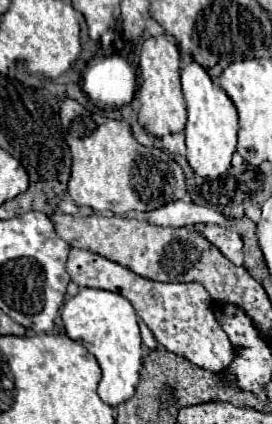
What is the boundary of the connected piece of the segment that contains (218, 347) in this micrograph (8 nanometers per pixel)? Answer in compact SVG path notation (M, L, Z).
M70 249L68 261L66 261L66 271L70 279L78 287L96 287L96 289L106 289L124 295L136 315L148 325L152 335L156 337L158 345L164 349L186 357L190 363L206 369L206 371L224 371L232 359L234 359L234 347L228 339L228 335L222 331L218 321L214 319L212 311L212 299L208 291L200 283L158 283L144 279L130 269L104 259L92 251L84 249Z

